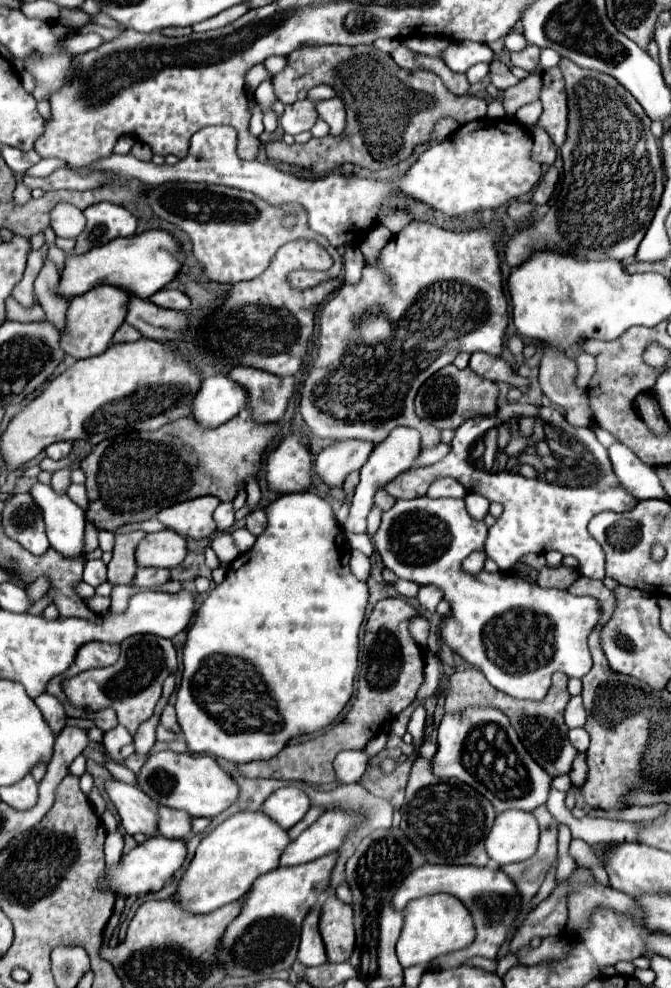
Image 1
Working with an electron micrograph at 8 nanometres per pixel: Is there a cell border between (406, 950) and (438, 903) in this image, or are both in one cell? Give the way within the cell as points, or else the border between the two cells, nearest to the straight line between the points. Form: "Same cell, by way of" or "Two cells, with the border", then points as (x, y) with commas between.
Same cell, by way of (439, 922)

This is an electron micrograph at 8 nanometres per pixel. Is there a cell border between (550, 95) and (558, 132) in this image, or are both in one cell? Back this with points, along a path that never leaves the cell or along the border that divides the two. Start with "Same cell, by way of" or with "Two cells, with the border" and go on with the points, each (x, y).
Same cell, by way of (562, 127)

